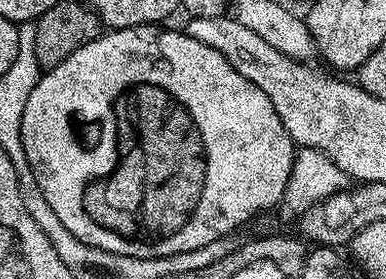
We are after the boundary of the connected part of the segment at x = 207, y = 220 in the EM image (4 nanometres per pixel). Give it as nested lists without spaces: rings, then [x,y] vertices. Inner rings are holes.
[[[156,23],[106,30],[95,41],[83,45],[83,49],[75,49],[67,61],[48,68],[35,89],[31,89],[27,110],[23,112],[23,149],[27,149],[27,161],[31,161],[31,169],[35,169],[35,181],[39,181],[43,197],[47,197],[47,205],[55,209],[59,221],[63,221],[79,241],[127,257],[167,257],[171,253],[203,249],[203,245],[211,245],[211,241],[232,236],[236,227],[251,222],[260,211],[269,211],[284,200],[293,169],[295,144],[287,129],[283,129],[275,105],[267,101],[267,93],[263,93],[259,85],[251,85],[251,81],[235,70],[223,53],[211,49],[211,45],[195,41],[195,37],[181,29],[161,30],[165,29],[159,29]]]

